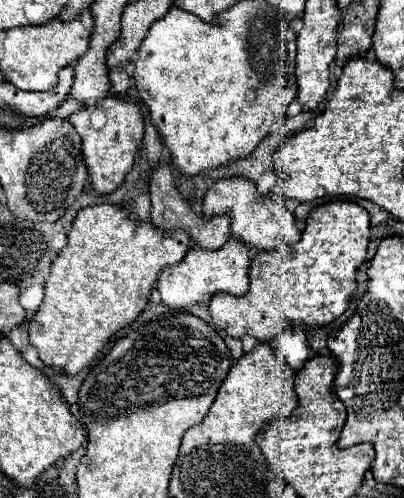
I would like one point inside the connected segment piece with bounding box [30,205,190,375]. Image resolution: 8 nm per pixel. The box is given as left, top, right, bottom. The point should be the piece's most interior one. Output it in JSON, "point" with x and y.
{"point":[101,281]}

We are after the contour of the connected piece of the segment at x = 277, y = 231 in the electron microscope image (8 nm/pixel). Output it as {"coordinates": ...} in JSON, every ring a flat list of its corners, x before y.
{"coordinates":[[232,177,216,181,204,195,202,205,204,205,204,217,208,219,216,215,228,215,232,221,232,237,244,241,244,245,250,249,270,251,284,245,294,245,300,239,300,231,296,229,296,219,286,209,286,205,282,201,262,197,256,191,256,185,248,179]]}

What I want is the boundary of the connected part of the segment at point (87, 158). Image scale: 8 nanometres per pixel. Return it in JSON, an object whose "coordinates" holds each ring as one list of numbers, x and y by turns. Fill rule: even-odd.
{"coordinates":[[108,95,94,107,84,107,70,117,72,127,82,137,82,155,90,177,90,187,98,195,108,195,118,189,126,173,132,169,134,155,144,137,144,121,138,105,126,97]]}

